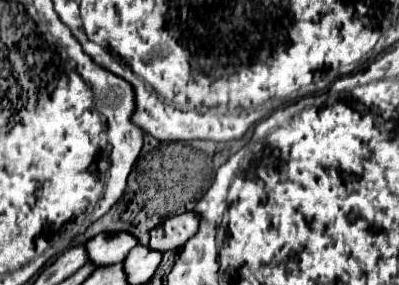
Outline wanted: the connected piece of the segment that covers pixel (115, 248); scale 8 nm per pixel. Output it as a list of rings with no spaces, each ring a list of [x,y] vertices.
[[[126,230],[114,232],[114,234],[98,234],[86,242],[88,256],[96,266],[122,262],[136,244],[138,244],[138,238]]]

